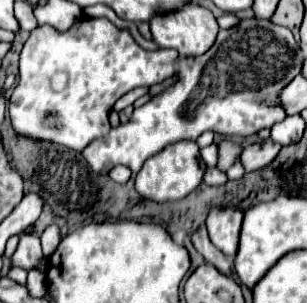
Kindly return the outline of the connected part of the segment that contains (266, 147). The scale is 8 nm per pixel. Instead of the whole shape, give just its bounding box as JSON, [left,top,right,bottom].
[242,141,280,171]

